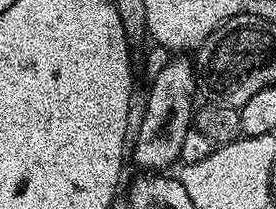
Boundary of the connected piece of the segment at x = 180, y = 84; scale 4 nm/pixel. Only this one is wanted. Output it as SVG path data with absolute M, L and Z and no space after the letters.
M188 58L169 59L167 66L151 77L152 93L144 104L144 117L140 120L140 133L136 136L136 145L131 145L130 156L136 159L140 170L168 170L180 156L184 143L188 140L188 128L194 124L194 103L196 84L194 64Z

